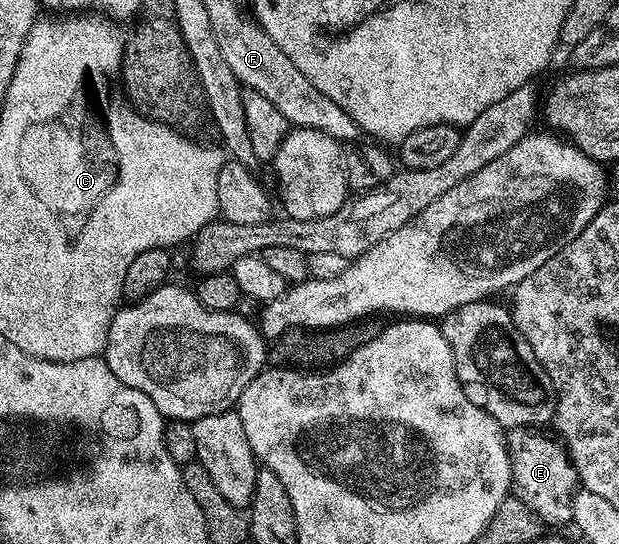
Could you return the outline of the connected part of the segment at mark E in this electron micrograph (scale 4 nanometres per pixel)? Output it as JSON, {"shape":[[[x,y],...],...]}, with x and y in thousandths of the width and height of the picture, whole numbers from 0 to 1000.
{"shape":[[[868,785],[826,789],[817,794],[816,813],[826,847],[829,875],[827,912],[838,919],[874,958],[876,967],[919,965],[926,956],[926,908],[935,897],[932,868],[911,811],[892,794]]]}

